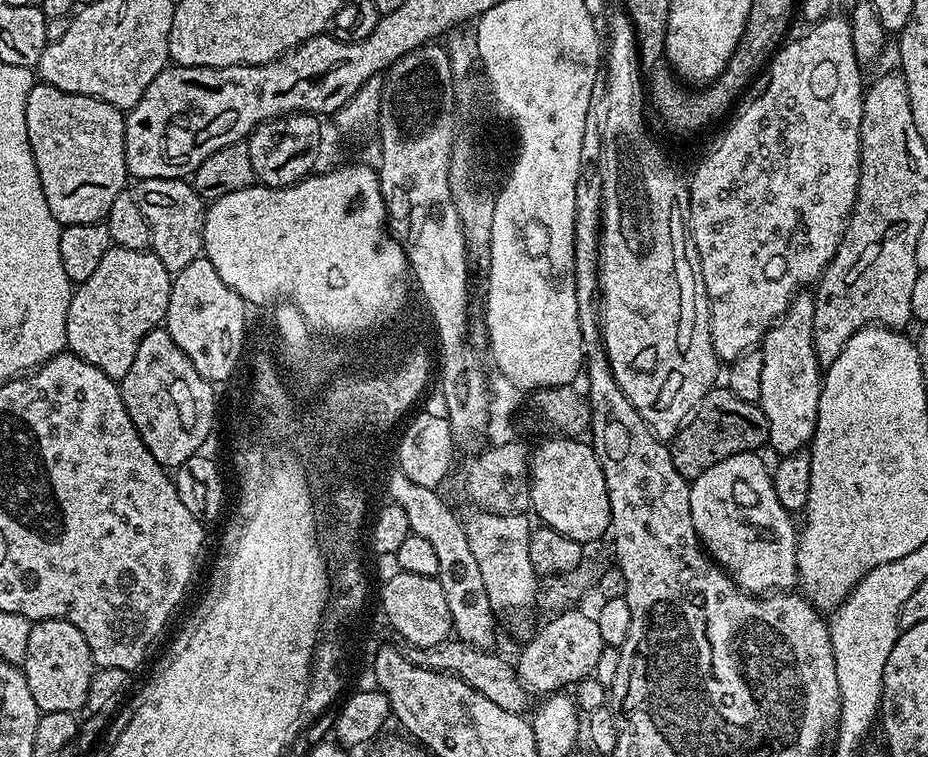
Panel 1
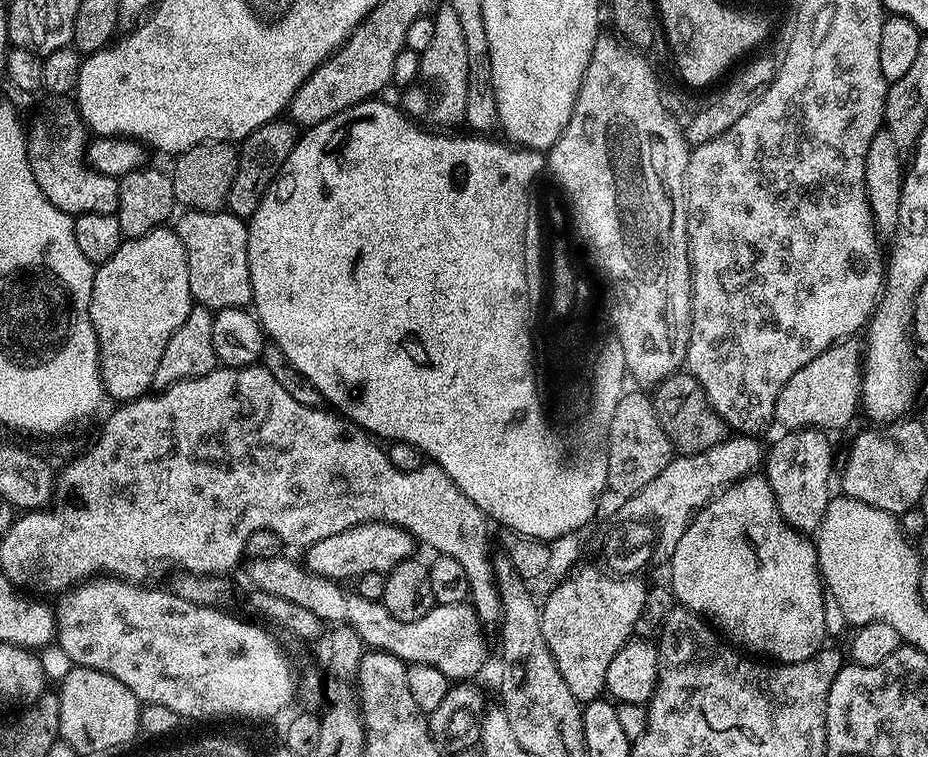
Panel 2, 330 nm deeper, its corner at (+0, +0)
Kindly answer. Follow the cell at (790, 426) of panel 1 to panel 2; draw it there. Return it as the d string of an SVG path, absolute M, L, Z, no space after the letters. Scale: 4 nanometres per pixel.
M797 428L783 435L768 452L766 479L784 521L800 532L812 534L819 528L830 499L828 479L832 476L832 444L828 441L829 433L819 428Z

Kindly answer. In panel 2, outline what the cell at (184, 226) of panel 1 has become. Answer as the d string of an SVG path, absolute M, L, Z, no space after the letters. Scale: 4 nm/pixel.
M184 210L175 217L174 230L186 250L186 262L190 270L190 294L195 303L213 310L251 305L248 226L241 217L227 210Z

